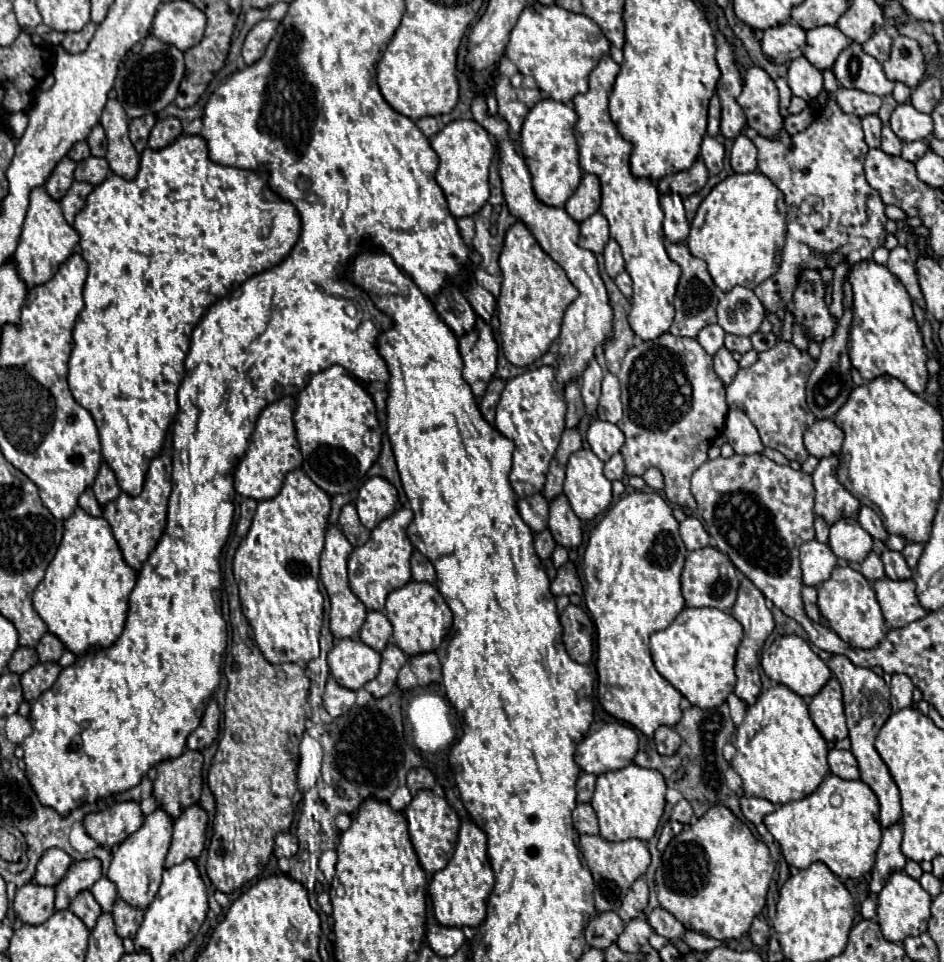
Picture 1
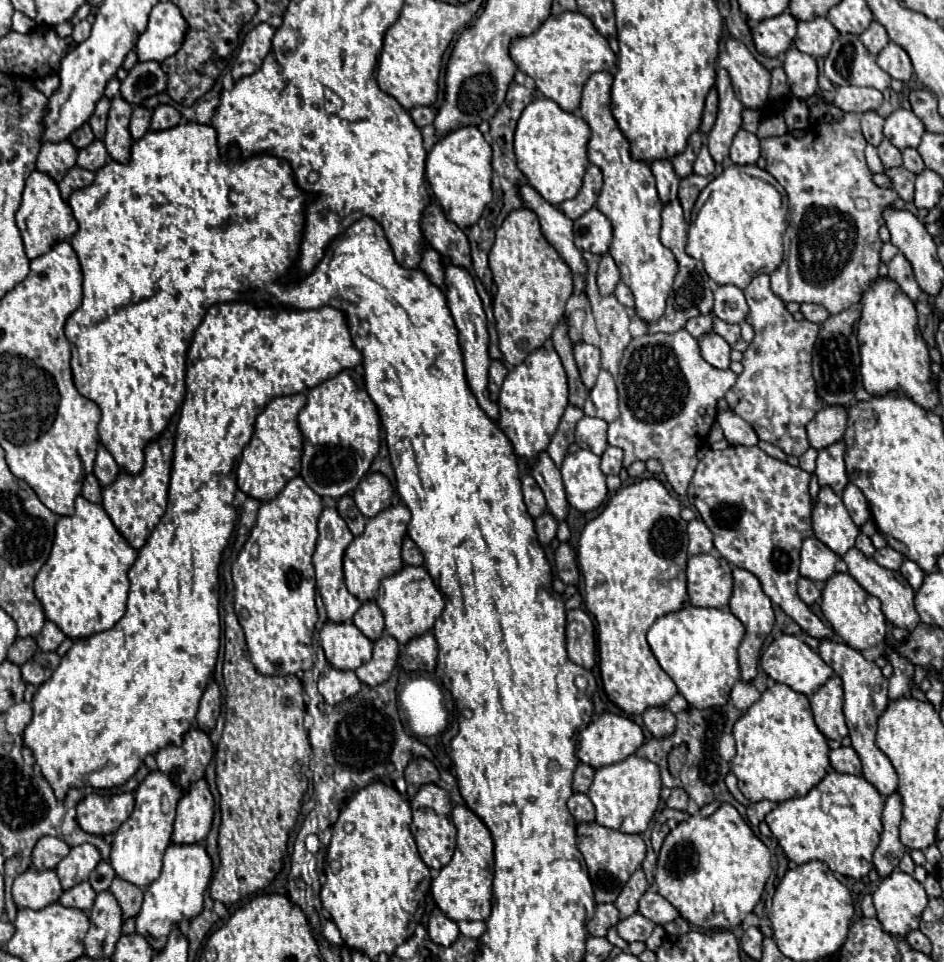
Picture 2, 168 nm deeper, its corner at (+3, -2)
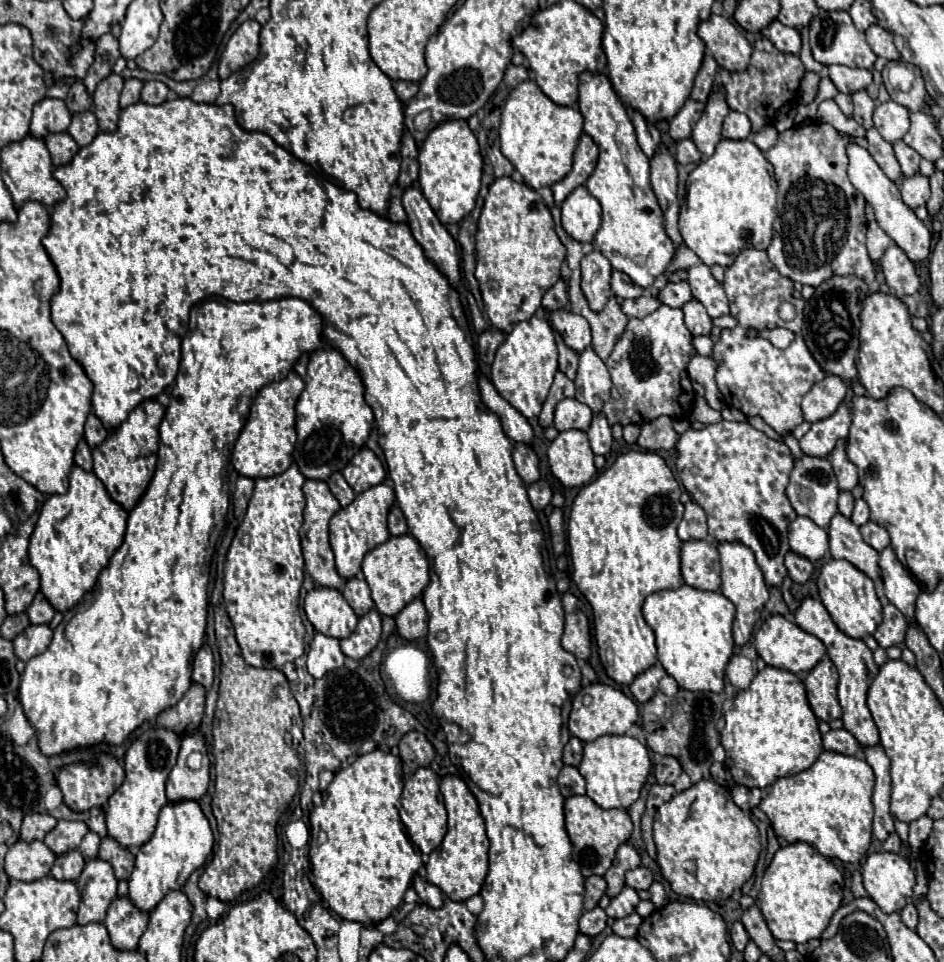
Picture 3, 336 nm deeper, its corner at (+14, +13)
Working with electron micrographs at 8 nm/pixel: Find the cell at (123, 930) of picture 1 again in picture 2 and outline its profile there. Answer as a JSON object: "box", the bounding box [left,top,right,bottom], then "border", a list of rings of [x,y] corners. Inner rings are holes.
{"box":[109,877,143,921],"border":[[[115,877],[109,891],[113,893],[113,897],[117,899],[121,911],[123,911],[123,921],[137,917],[141,911],[141,901],[143,901],[143,893],[139,887]]]}

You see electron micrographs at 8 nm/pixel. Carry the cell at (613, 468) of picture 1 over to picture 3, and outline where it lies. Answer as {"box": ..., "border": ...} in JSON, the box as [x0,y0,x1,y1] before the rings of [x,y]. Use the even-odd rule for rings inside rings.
{"box":[588,412,612,454],"border":[[[596,412],[592,418],[592,424],[588,428],[588,438],[590,438],[590,446],[594,454],[608,454],[610,446],[612,446],[612,430],[610,424],[606,420],[606,416],[602,416],[602,412]]]}

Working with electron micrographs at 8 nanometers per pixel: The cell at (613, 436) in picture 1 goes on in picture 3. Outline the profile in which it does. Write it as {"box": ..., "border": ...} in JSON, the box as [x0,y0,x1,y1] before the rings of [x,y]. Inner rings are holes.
{"box":[554,398,592,432],"border":[[[566,398],[560,400],[554,408],[554,428],[564,432],[564,430],[588,430],[592,420],[592,410],[578,402],[576,398]]]}

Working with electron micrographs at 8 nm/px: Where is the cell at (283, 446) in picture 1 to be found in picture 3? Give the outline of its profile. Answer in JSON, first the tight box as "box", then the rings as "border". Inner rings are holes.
{"box":[232,370,304,478],"border":[[[292,370],[284,380],[266,384],[250,406],[250,416],[240,432],[234,450],[232,464],[234,468],[248,478],[270,478],[282,474],[292,464],[292,450],[296,444],[296,402],[304,388],[304,380],[296,370]]]}

